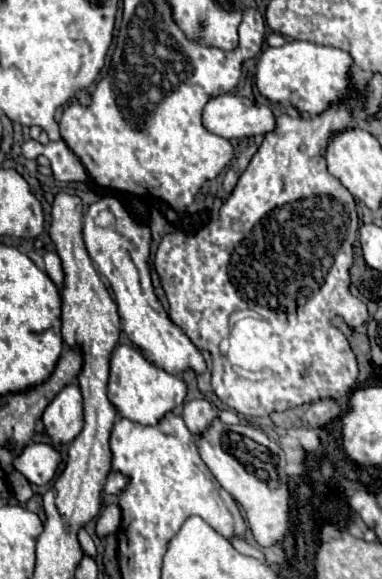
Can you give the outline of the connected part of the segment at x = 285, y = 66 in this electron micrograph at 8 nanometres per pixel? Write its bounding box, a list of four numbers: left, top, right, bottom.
[254,40,352,116]

